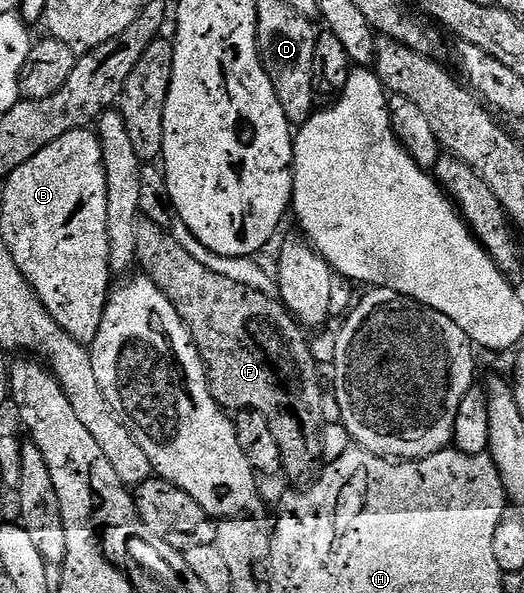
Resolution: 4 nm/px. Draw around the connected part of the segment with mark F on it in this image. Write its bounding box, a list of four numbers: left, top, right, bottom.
[135,218,325,481]

